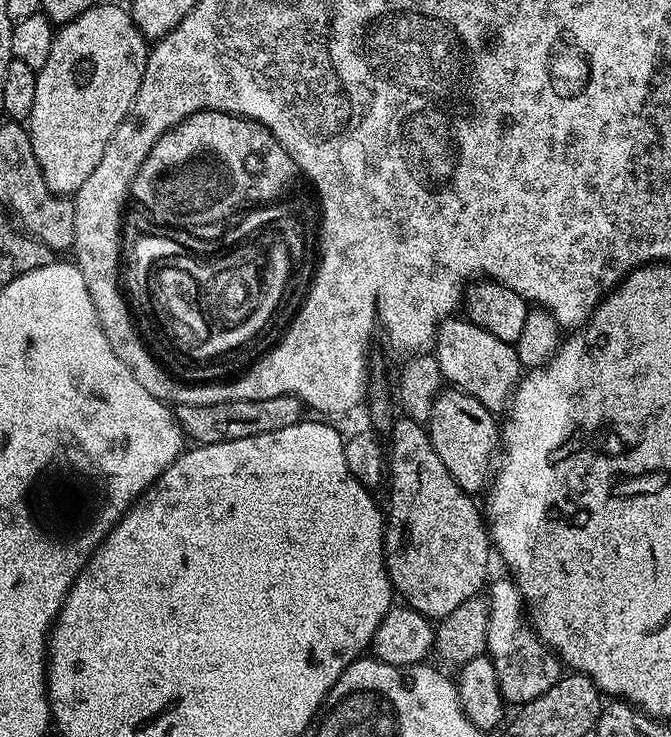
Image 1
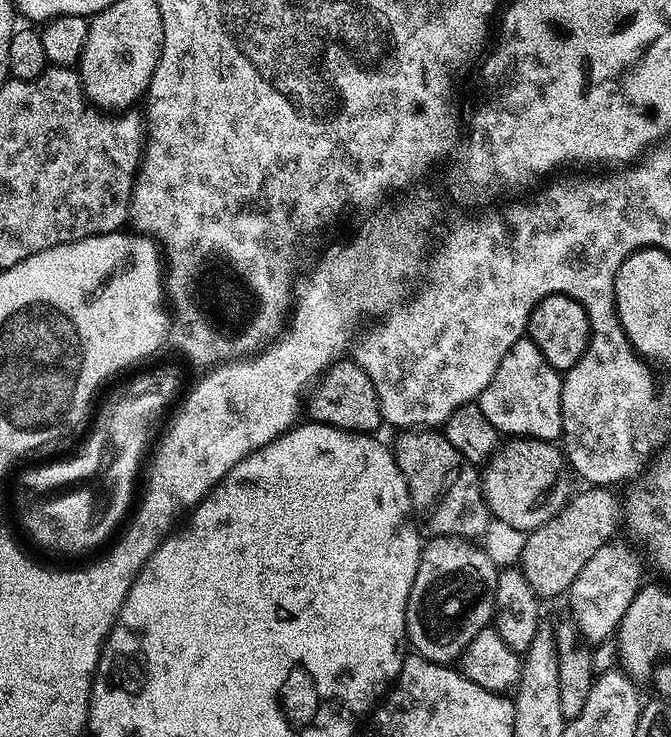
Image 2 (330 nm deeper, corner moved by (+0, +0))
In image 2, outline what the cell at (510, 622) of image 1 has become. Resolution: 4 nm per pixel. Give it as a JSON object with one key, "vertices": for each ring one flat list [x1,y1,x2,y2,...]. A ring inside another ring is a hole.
{"vertices":[[609,542,594,554,592,564,596,573,592,576,588,588,581,590,577,596,569,595,568,604,572,607,572,616,576,619,576,628,589,640,589,645,595,646,604,640,615,637,616,629,620,627,626,610,630,610,630,602,634,602,636,593,642,587,640,568,632,561,632,556,617,542]]}

